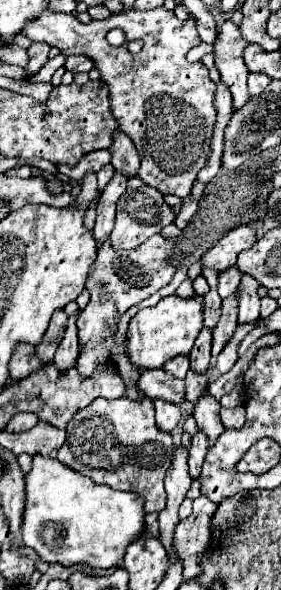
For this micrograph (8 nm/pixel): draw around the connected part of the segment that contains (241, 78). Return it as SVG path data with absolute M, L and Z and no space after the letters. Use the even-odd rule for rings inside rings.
M225 21L215 43L215 67L221 71L221 79L233 93L233 107L243 107L251 95L247 91L249 69L243 61L243 49L247 41L241 37L239 27L231 21Z

